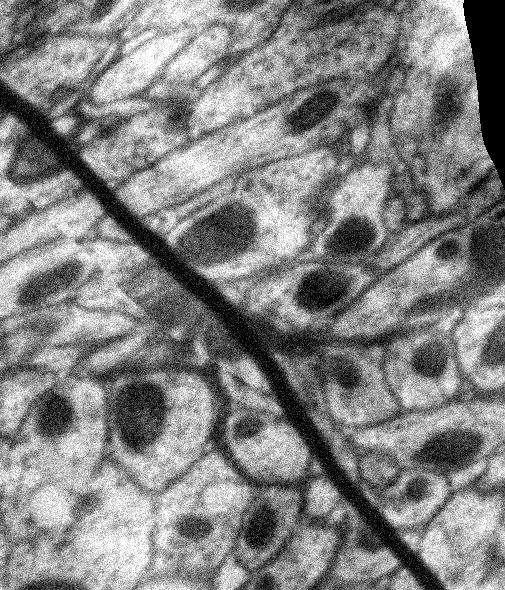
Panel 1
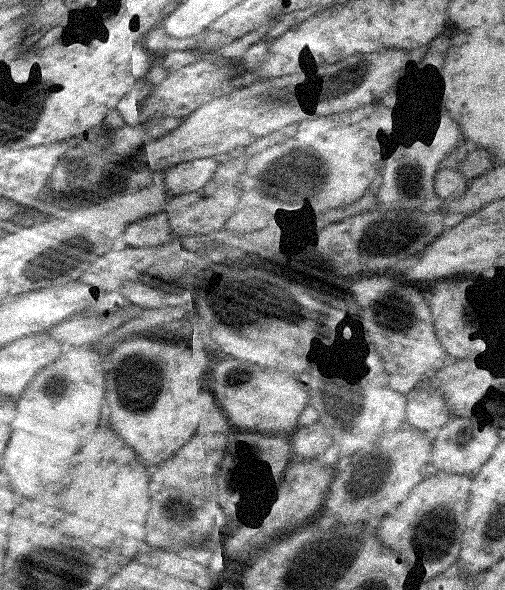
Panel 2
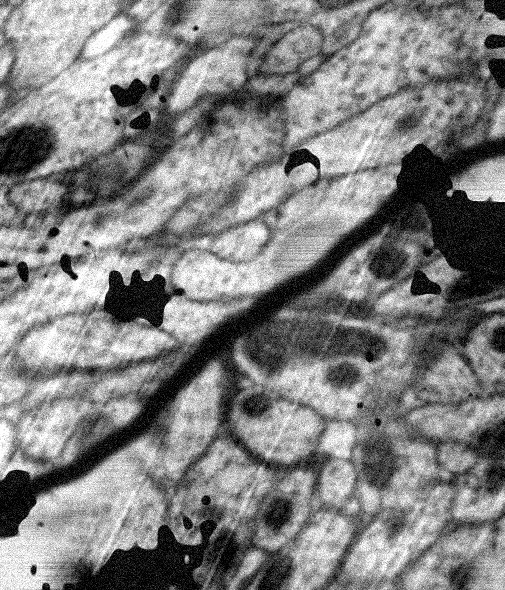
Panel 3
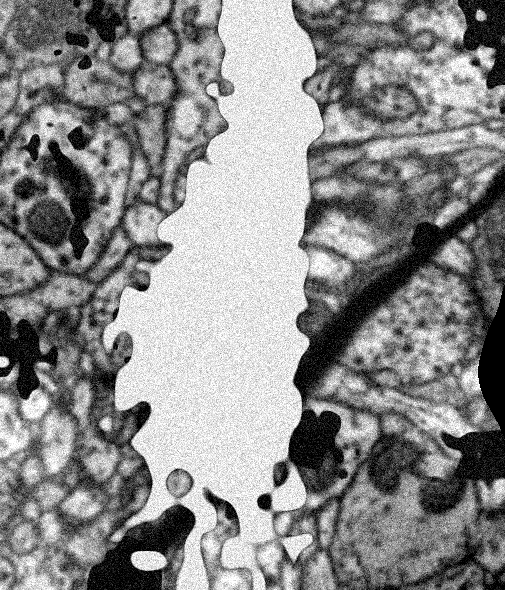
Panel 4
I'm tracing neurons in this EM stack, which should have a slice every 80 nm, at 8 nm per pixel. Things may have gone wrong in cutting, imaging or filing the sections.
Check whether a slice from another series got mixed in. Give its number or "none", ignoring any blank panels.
4

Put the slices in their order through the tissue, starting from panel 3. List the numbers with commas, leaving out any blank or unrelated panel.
3, 1, 2

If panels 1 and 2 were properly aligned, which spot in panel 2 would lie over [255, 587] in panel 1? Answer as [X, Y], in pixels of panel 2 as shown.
[239, 536]

